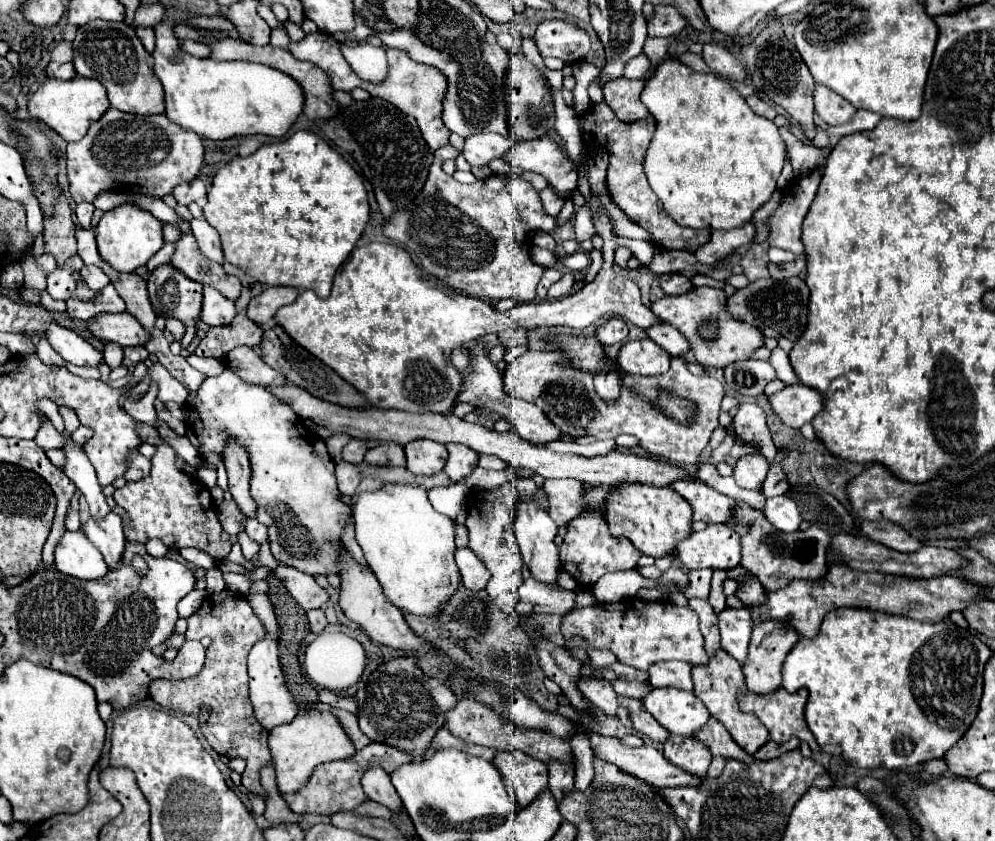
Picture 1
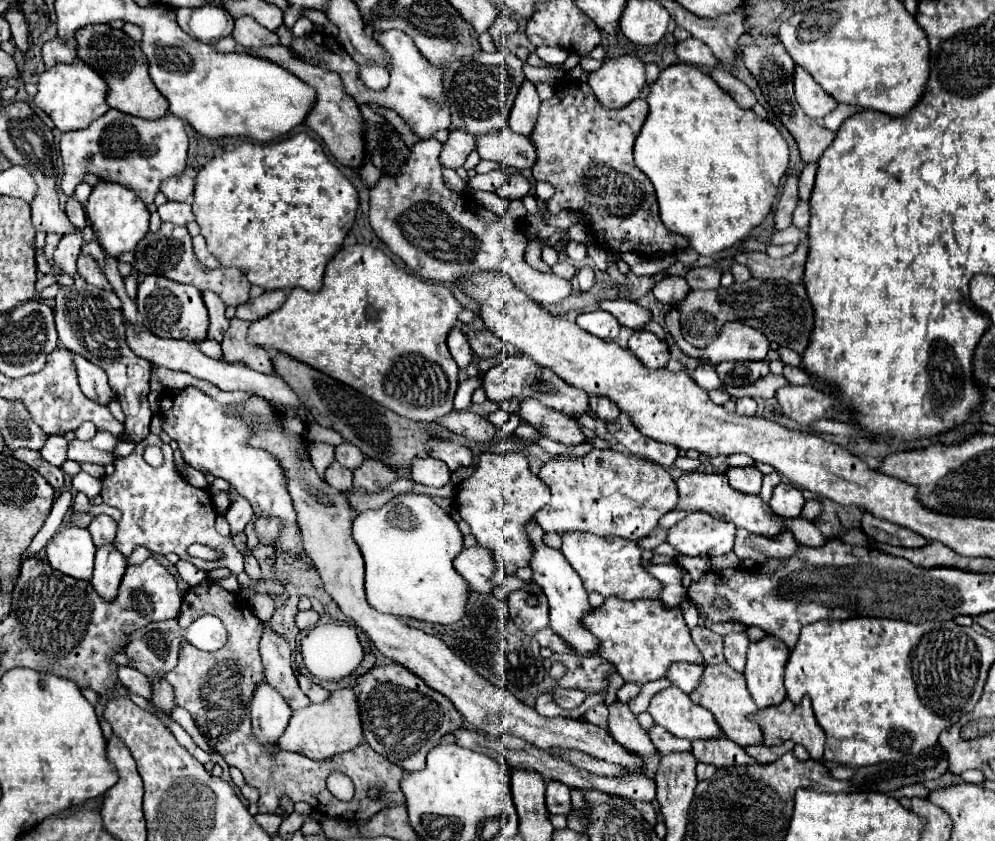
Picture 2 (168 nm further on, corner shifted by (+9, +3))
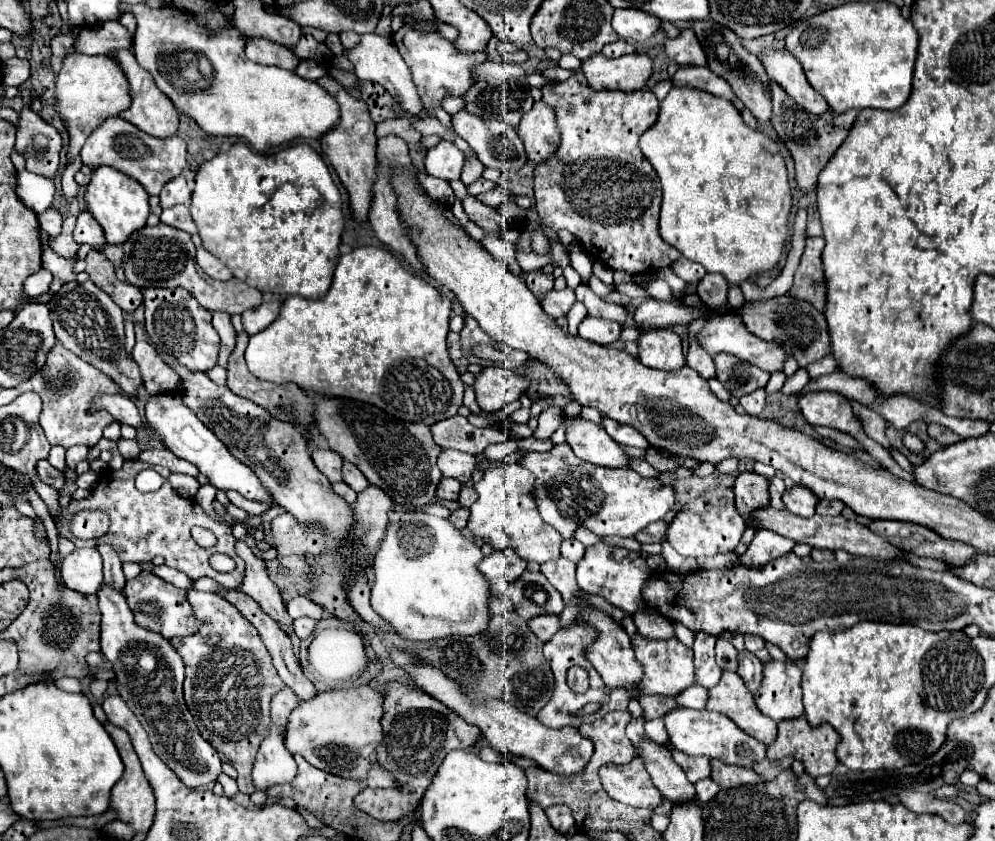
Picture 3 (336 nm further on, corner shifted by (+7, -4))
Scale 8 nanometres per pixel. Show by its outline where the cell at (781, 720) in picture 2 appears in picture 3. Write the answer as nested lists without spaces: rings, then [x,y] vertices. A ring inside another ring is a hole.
[[[806,717],[800,719],[792,719],[792,721],[784,721],[778,725],[778,737],[776,741],[768,747],[768,759],[770,761],[780,761],[784,757],[792,757],[804,763],[804,769],[810,777],[818,777],[818,775],[830,775],[836,769],[836,745],[840,743],[840,735],[836,739],[836,731],[830,725],[822,725],[818,729],[810,727]]]

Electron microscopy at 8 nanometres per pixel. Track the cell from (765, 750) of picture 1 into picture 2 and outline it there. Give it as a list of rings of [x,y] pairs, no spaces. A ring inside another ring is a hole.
[[[788,740],[780,746],[766,746],[766,744],[756,744],[756,746],[746,746],[746,752],[760,764],[766,764],[766,762],[772,762],[772,760],[778,760],[784,752],[792,750],[794,748],[794,742]]]

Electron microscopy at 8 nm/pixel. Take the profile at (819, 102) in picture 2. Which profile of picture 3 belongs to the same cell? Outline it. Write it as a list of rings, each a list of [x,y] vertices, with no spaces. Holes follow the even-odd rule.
[[[764,49],[762,51],[762,63],[766,67],[766,73],[770,79],[774,79],[798,105],[802,105],[806,111],[814,115],[824,115],[828,111],[828,103],[818,95],[810,83],[806,81],[806,75],[786,49]]]

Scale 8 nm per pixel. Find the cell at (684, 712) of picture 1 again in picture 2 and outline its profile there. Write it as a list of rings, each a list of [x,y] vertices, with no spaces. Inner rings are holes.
[[[674,686],[664,688],[656,696],[652,696],[648,712],[656,724],[664,726],[678,738],[696,740],[716,738],[722,734],[714,716],[708,710],[692,704],[688,694]]]

